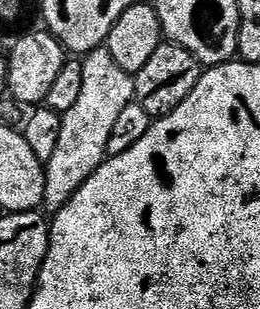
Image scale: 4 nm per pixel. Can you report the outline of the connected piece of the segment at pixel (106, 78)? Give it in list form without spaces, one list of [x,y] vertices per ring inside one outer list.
[[[102,47],[84,55],[83,92],[75,107],[67,111],[61,119],[59,144],[55,146],[55,155],[45,165],[45,204],[50,214],[56,215],[66,203],[91,179],[91,175],[107,159],[107,139],[119,119],[123,107],[134,104],[134,74],[123,71],[115,59],[111,59],[108,49]]]

